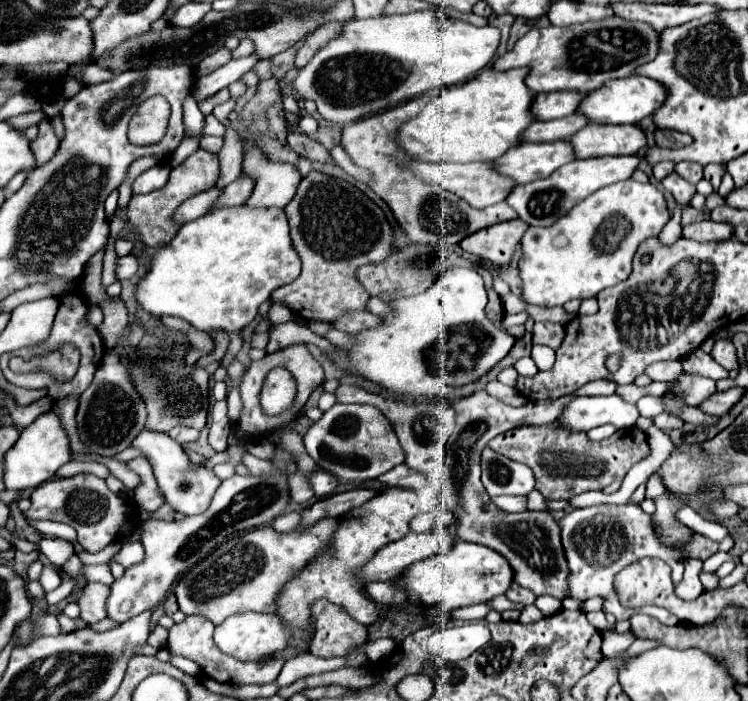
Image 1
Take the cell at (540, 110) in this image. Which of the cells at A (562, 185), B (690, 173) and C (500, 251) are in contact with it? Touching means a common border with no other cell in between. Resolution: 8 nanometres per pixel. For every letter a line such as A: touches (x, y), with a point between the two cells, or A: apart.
A: apart
B: apart
C: apart

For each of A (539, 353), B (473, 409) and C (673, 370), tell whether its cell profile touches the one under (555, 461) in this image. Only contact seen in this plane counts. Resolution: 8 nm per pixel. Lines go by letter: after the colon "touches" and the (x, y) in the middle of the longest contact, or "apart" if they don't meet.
A: apart
B: touches (518, 427)
C: apart

